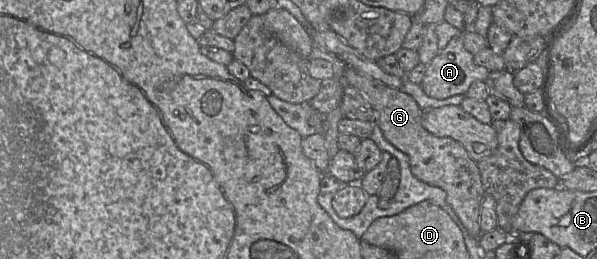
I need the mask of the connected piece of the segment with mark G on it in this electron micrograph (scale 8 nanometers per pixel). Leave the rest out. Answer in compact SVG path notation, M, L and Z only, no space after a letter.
M350 67L345 69L343 83L357 89L365 97L385 139L407 155L412 173L419 180L443 189L447 203L454 209L468 233L478 239L482 235L480 207L486 192L477 162L469 156L466 149L451 138L438 137L428 132L421 124L422 110L417 102L400 89L389 87Z

